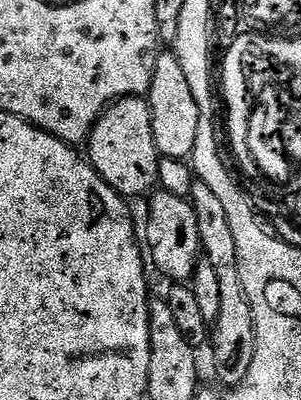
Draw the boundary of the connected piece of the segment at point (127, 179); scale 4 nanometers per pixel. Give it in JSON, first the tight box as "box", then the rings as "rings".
{"box":[85,96,161,197],"rings":[[[125,96],[107,107],[93,126],[85,145],[85,156],[99,177],[120,196],[146,197],[154,193],[159,182],[161,157],[153,138],[150,103],[141,96]]]}

